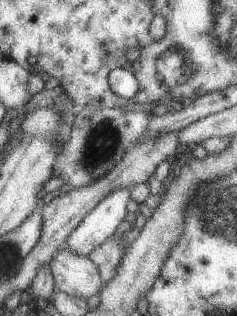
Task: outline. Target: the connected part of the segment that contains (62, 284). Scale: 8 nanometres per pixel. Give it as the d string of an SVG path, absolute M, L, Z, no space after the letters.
M60 247L47 263L53 276L54 288L86 300L101 288L97 268L86 256L78 256Z

